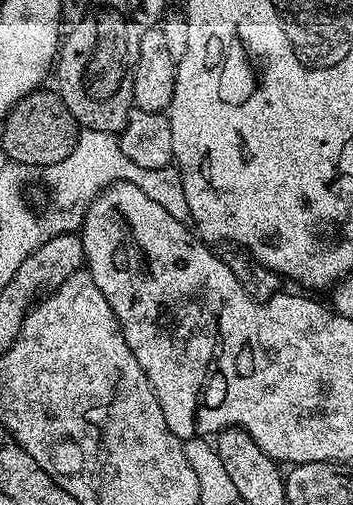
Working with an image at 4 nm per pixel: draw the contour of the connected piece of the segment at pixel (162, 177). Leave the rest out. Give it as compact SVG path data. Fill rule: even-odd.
M82 128L71 153L54 167L75 167L75 175L79 175L79 187L87 187L87 191L83 191L83 195L75 195L75 199L63 199L63 203L59 204L63 207L63 211L67 211L67 215L63 215L63 219L67 219L67 223L71 223L75 230L78 230L83 224L87 204L91 203L109 184L115 182L137 185L146 193L147 197L152 198L175 220L185 221L189 217L183 178L178 168L172 165L161 169L144 169L141 165L134 164L122 152L116 134Z

